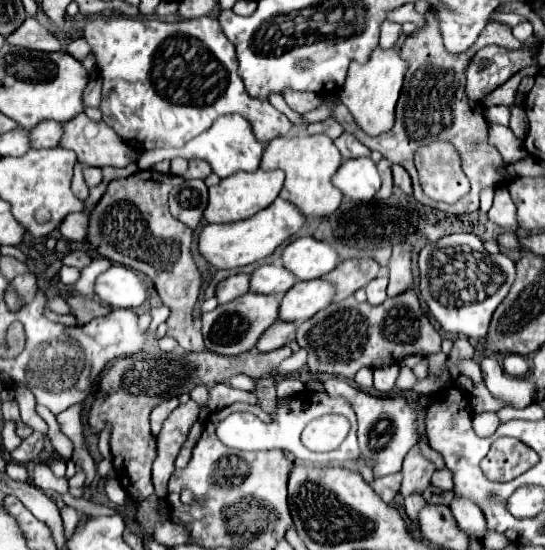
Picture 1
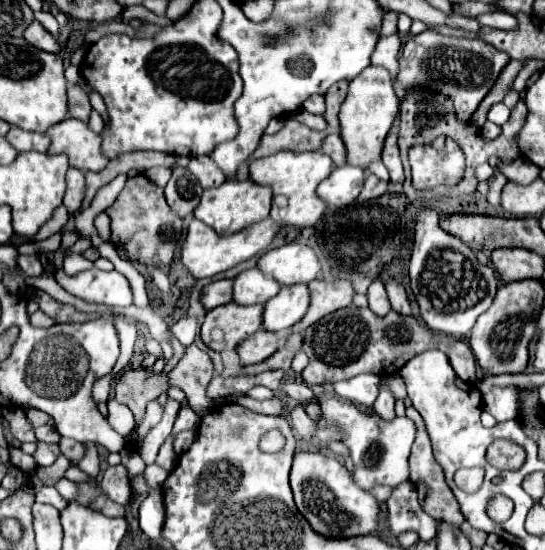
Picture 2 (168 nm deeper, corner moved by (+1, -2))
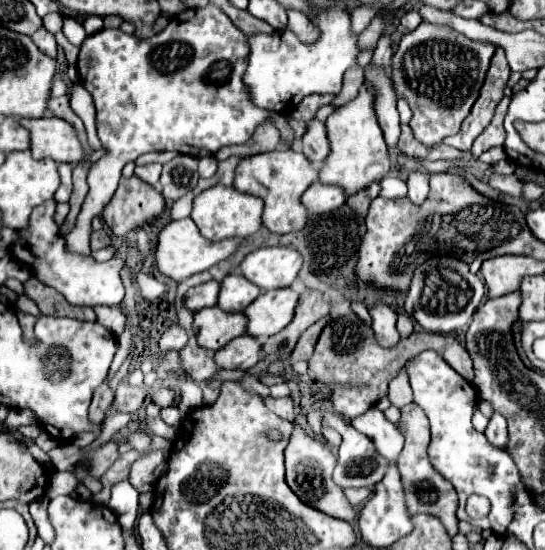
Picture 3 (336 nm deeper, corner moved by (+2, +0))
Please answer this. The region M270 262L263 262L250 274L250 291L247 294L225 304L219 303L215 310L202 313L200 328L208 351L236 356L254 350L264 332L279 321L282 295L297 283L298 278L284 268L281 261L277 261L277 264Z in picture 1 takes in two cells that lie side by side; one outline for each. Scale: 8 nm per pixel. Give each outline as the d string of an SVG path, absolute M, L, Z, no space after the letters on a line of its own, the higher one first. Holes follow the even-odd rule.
M281 261L277 264L263 262L252 274L250 274L250 291L269 295L284 295L290 290L297 279L295 274L284 268Z
M249 291L225 304L219 303L215 310L204 312L200 328L204 346L213 353L236 356L256 349L259 338L274 322L280 319L282 295L261 294Z

